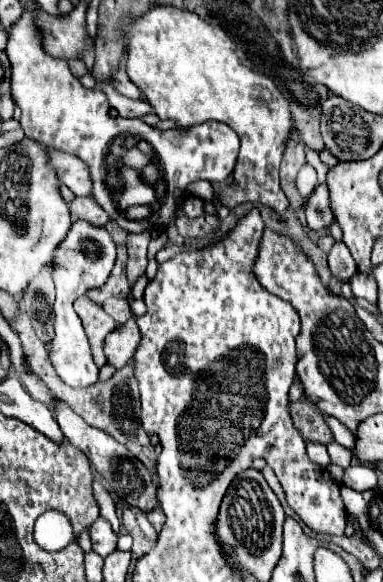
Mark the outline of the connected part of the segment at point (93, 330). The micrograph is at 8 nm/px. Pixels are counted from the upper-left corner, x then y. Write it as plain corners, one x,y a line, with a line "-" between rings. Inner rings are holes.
87,296
79,298
75,302
75,312
79,314
81,322
83,322
83,328
87,332
87,338
89,338
89,344
91,344
91,350
93,350
93,360
95,364
101,368
107,364
107,358
103,354
103,340
109,332
113,332
117,328
115,320
99,306
95,304
93,300
89,300

